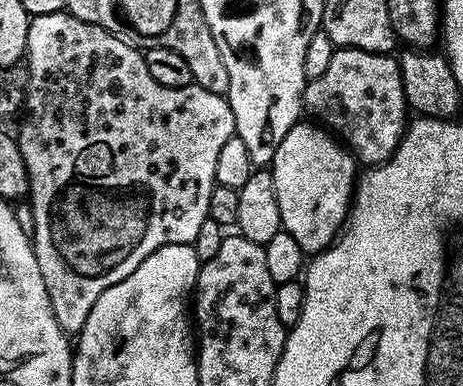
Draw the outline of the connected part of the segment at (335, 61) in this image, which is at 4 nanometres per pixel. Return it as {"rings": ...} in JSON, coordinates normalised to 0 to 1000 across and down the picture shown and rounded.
{"rings":[[[728,124],[721,145],[713,145],[713,166],[704,174],[704,187],[695,187],[695,197],[672,205],[659,220],[654,282],[663,293],[667,285],[685,306],[676,306],[685,319],[706,329],[758,391],[771,422],[795,435],[819,430],[853,399],[886,306],[886,277],[868,228],[862,158],[847,140],[741,124]]]}

